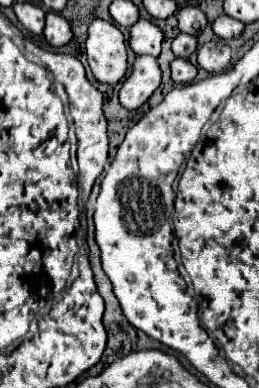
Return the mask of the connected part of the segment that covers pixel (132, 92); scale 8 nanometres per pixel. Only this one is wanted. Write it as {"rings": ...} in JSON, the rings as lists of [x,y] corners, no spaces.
{"rings":[[[136,56],[132,74],[120,88],[120,104],[128,110],[140,108],[160,86],[160,66],[154,56]]]}

